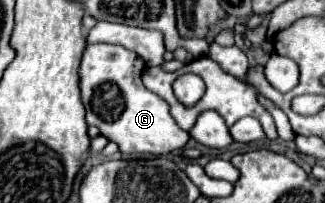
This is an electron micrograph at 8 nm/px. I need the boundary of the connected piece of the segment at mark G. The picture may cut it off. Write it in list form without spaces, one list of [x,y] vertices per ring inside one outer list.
[[[96,43],[88,45],[80,67],[80,91],[86,107],[86,123],[96,125],[104,137],[118,143],[122,153],[152,153],[166,155],[174,149],[182,149],[190,133],[180,129],[168,113],[168,103],[156,93],[148,91],[142,83],[144,61],[134,51],[126,51],[122,45]]]

